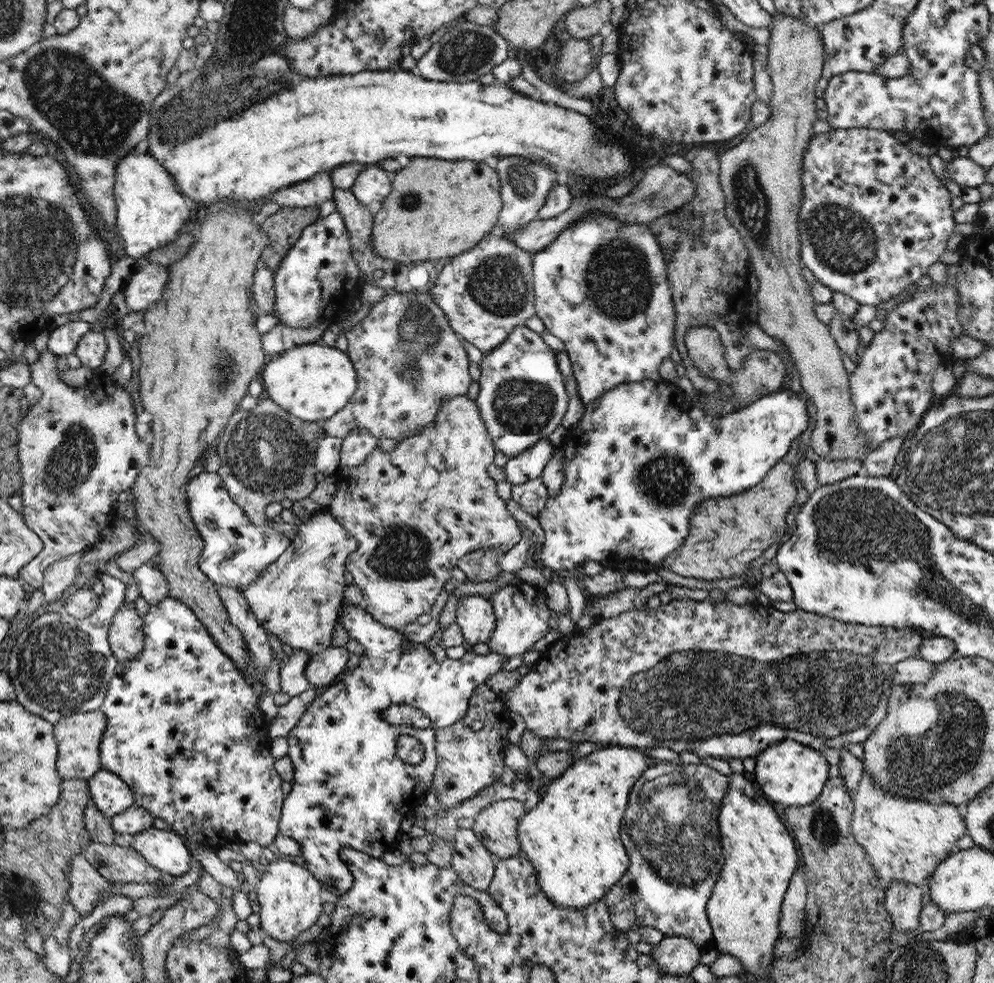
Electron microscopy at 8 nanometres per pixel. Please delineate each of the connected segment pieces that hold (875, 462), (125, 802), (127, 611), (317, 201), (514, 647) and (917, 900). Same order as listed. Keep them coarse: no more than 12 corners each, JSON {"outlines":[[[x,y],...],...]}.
{"outlines":[[[896,436],[864,460],[864,473],[890,476],[903,442]],[[103,768],[89,783],[111,819],[135,806],[131,784]],[[124,605],[113,620],[111,643],[121,662],[144,651],[143,621]],[[330,172],[280,188],[282,208],[320,207],[334,198]],[[517,580],[492,594],[491,652],[523,655],[548,634],[542,592]],[[892,881],[885,909],[894,930],[920,930],[922,889]]]}

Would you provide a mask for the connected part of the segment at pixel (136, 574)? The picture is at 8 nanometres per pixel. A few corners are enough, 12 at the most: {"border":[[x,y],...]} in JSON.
{"border":[[152,559],[131,573],[149,606],[169,596]]}

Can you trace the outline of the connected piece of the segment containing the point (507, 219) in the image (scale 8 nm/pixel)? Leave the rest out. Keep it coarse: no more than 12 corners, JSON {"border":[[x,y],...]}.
{"border":[[521,156],[498,157],[503,210],[494,232],[538,220],[564,176]]}

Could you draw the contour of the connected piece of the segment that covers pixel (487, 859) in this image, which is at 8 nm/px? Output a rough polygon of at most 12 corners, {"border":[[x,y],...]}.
{"border":[[471,828],[454,836],[451,867],[466,885],[488,891],[496,858]]}

